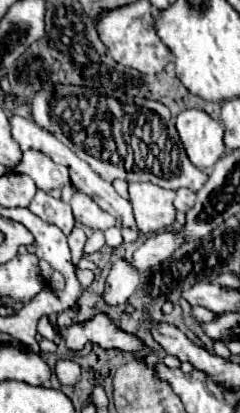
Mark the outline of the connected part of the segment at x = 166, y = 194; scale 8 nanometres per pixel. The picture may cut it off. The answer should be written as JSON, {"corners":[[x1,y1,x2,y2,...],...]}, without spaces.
{"corners":[[129,183,129,201,133,205,137,227,143,233,165,231,175,221,175,191,153,183]]}

